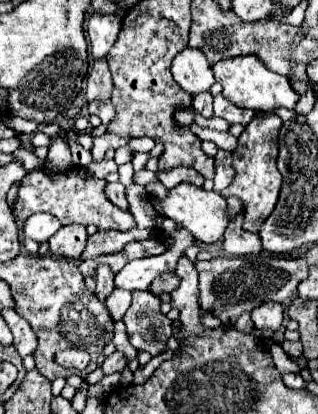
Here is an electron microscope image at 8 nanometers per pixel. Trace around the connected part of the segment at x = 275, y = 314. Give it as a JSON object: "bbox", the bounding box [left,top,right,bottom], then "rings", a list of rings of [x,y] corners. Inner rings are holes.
{"bbox":[251,304,283,332],"rings":[[[261,304],[261,308],[253,310],[251,320],[255,322],[257,330],[269,328],[269,330],[277,332],[283,322],[283,308],[281,308],[281,304]]]}

